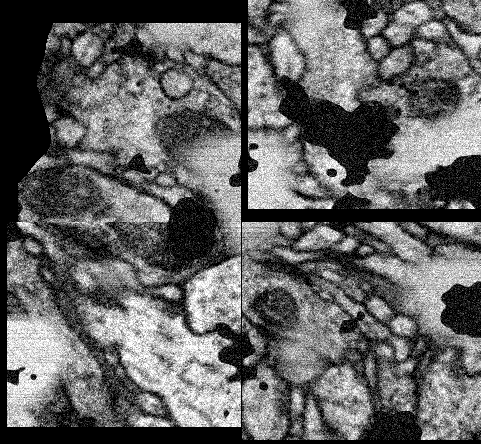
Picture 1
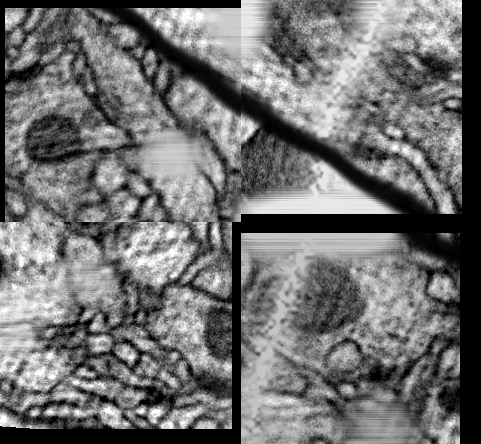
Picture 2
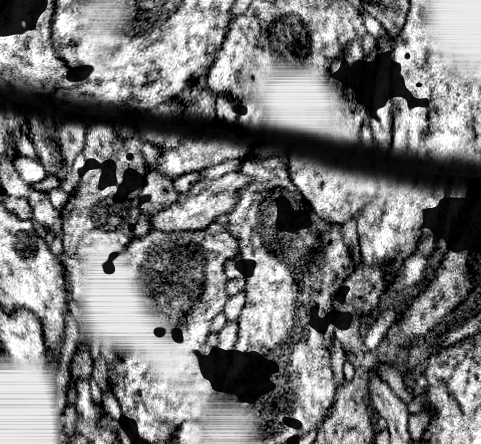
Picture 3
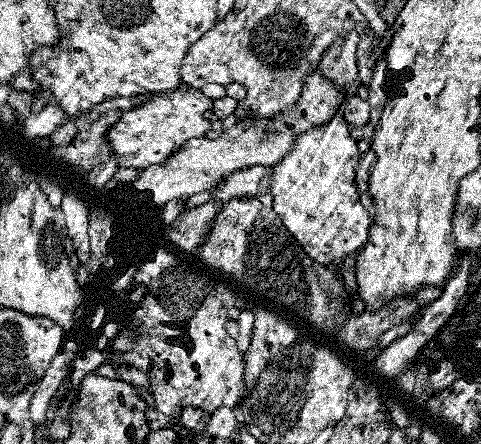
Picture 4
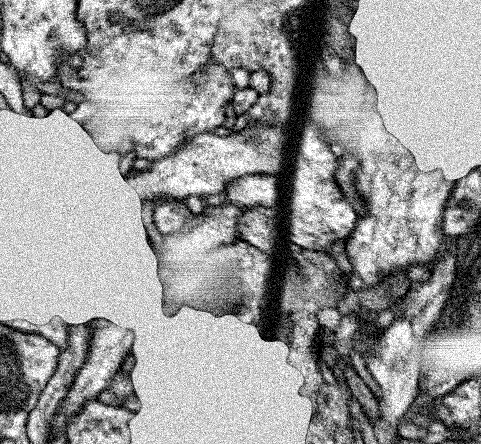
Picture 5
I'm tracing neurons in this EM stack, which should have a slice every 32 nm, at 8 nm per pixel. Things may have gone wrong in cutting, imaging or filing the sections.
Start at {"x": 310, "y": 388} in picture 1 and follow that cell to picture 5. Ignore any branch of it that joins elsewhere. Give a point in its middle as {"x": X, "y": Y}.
{"x": 189, "y": 105}

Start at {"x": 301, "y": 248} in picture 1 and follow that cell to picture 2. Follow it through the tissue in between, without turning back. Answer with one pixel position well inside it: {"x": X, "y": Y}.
{"x": 178, "y": 420}

